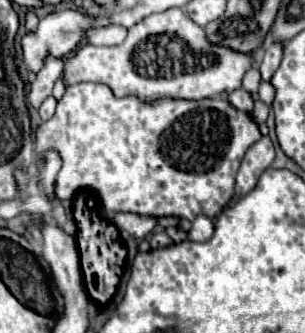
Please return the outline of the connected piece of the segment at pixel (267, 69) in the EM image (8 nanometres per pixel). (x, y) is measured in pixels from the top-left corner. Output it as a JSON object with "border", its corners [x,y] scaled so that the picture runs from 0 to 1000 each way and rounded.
{"border":[[[875,129],[862,183],[856,183],[856,195],[849,195],[849,213],[856,213],[856,237],[862,237],[862,243],[889,243],[902,207],[908,207],[915,189],[921,189],[921,165],[928,165],[928,153],[921,153],[921,135],[915,135],[915,129]]]}

